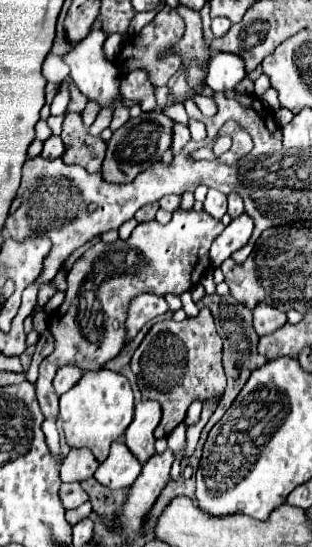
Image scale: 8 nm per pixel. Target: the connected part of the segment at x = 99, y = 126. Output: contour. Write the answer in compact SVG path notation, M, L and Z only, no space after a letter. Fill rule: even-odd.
M105 108L105 110L101 110L101 112L97 114L95 122L89 126L89 134L91 134L91 136L99 136L99 134L109 126L109 122L111 122L111 108Z

